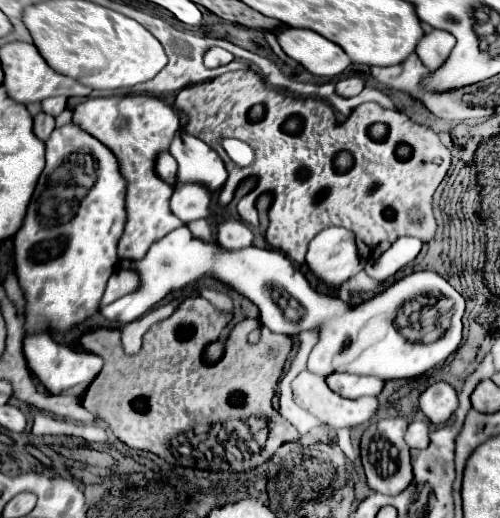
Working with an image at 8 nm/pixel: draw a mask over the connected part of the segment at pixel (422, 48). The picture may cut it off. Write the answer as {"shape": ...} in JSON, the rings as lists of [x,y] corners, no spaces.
{"shape":[[[433,29],[417,45],[417,55],[433,71],[433,69],[439,69],[445,63],[445,59],[453,51],[453,47],[455,47],[455,37],[451,33]]]}

